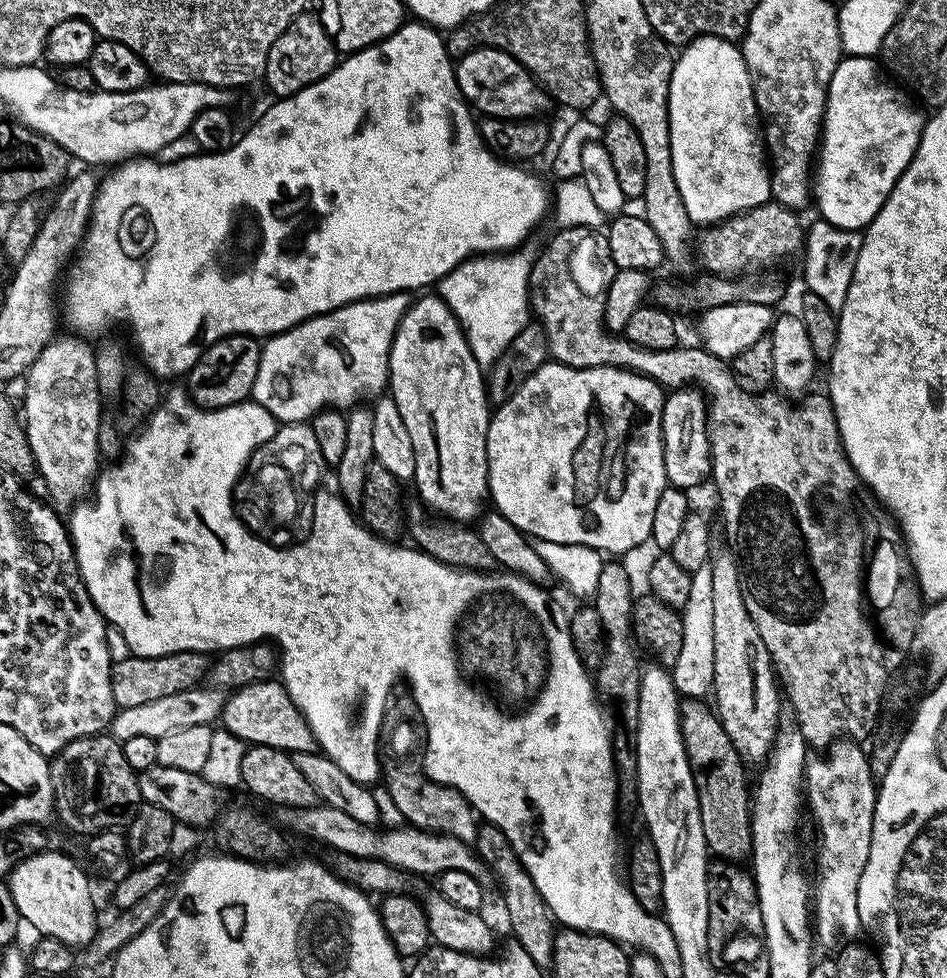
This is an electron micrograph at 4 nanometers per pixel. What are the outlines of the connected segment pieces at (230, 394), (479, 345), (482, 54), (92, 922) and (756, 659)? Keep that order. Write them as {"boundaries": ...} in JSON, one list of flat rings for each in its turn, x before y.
{"boundaries":[[[228,336,210,345,186,374,186,391,192,401,202,409,245,403,252,395,254,378,258,378,261,347,261,341,255,336]],[[524,251,473,255,438,281,438,295,458,318,460,329,481,369,491,368,506,346,510,346,530,322,528,279,534,256]],[[475,48,454,64,456,81,464,101,481,117,497,116,503,120,527,120,539,117,550,105,550,97,523,66,510,54,497,48]],[[52,851,26,858,7,877,6,883,27,927,29,924,40,936,58,938,58,942,66,942,74,950,83,950,96,937,98,927,92,888,87,874,66,853]],[[717,551,710,560,714,598,714,711,720,717,720,725,726,730,730,742,734,742,734,750,738,750,745,765,753,766,767,761,772,745,776,743,782,692,766,642,762,642,762,634,758,634,750,610,746,610,740,566,731,551,723,551]]]}

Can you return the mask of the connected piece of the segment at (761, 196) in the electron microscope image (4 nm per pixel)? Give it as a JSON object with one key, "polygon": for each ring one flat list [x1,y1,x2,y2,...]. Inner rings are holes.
{"polygon":[[699,36,683,49,681,56,675,57,670,78,670,94,668,95,668,113,670,114,670,150,674,158,674,182,678,182,678,194,682,194,682,202,686,206,686,214,693,225,711,226,719,224,721,220,728,220,751,208,758,208,761,204,772,200,772,178,769,165,766,163,766,144,762,139,762,121,756,110,756,99,752,89,752,79,744,61,744,53,733,41,723,40,717,36]]}

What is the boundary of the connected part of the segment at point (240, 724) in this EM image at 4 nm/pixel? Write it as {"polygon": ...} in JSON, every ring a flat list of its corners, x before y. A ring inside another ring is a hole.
{"polygon":[[279,679,256,680,244,688,237,688,225,699,224,710,219,723,232,736,245,740,245,745,274,746,289,754,294,752,315,752,318,745,306,718,294,706,290,694]]}

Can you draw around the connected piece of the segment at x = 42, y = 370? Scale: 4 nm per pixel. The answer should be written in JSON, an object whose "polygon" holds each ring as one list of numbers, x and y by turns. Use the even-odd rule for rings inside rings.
{"polygon":[[67,335,53,338,28,367,25,375,26,396,22,407,24,432,34,454,39,479,44,479,52,495,51,503,56,506,72,506,83,501,93,491,96,477,102,468,102,399,95,372,93,345,79,335]]}

